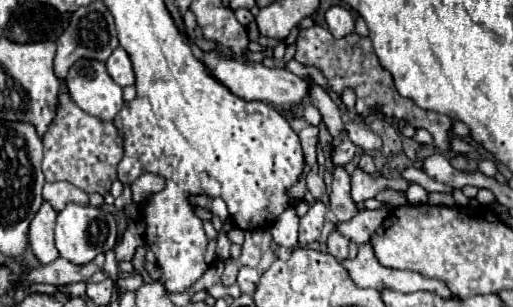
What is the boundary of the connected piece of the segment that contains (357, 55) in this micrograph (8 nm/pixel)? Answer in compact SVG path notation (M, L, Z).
M312 26L312 28L300 30L298 40L296 40L294 60L320 68L322 74L326 76L328 84L332 86L332 90L336 90L338 94L342 94L344 88L352 88L356 92L356 112L360 116L368 116L370 108L374 104L380 104L384 116L396 118L396 120L406 120L414 128L428 130L434 138L434 144L442 152L448 152L448 130L452 126L452 120L444 114L422 110L412 100L402 98L398 94L398 90L394 88L390 72L380 66L378 56L376 56L376 52L372 48L372 42L368 38L362 38L358 34L350 34L350 36L344 36L340 40L336 40L326 28Z

